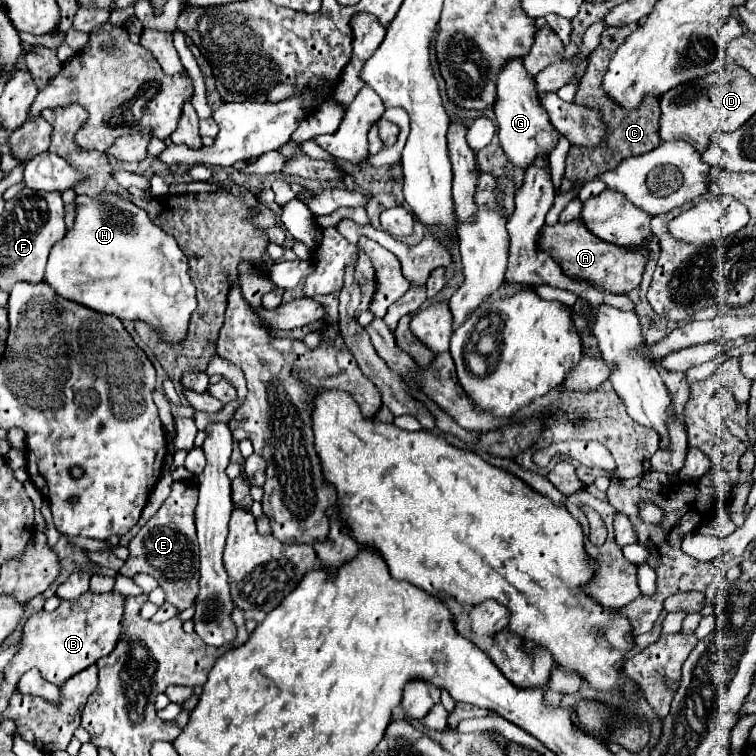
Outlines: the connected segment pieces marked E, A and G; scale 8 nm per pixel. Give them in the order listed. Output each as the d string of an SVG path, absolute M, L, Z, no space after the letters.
M174 482L170 496L164 500L160 510L142 526L142 530L130 540L130 558L122 566L124 576L138 572L150 574L158 580L158 586L166 592L166 602L178 610L186 610L194 604L198 594L198 540L194 526L194 510L198 504L196 482Z
M574 220L568 224L554 224L554 226L544 224L540 230L538 248L548 252L566 276L574 280L584 280L590 286L612 294L628 294L630 290L638 288L644 274L644 266L648 262L646 248L628 250L628 248L608 244L596 238L594 234L590 234L582 224L582 220Z
M522 58L506 62L506 68L502 70L502 74L498 74L496 90L498 90L498 104L494 104L492 110L498 122L500 144L512 164L528 168L540 152L554 150L560 134L558 130L554 130L554 126L550 126L548 114L542 110L540 100L536 96L536 82L532 76L528 76Z

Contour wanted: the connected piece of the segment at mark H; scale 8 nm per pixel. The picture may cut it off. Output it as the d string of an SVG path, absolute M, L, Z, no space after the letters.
M100 194L100 196L76 196L76 204L78 204L78 214L76 214L76 222L74 222L74 228L66 232L66 236L52 248L50 256L48 256L48 264L46 264L46 282L50 284L52 290L56 290L58 296L66 298L66 300L72 300L72 302L78 302L90 310L96 310L96 312L102 312L102 314L112 314L120 320L128 318L128 320L144 320L148 322L152 328L156 328L164 340L168 342L178 342L186 336L186 330L188 330L188 322L190 322L190 314L196 310L196 288L188 276L188 260L184 256L184 252L178 248L176 240L172 236L168 236L166 232L162 232L162 228L158 228L144 210L140 210L138 206L134 206L132 202L120 198L118 194Z

